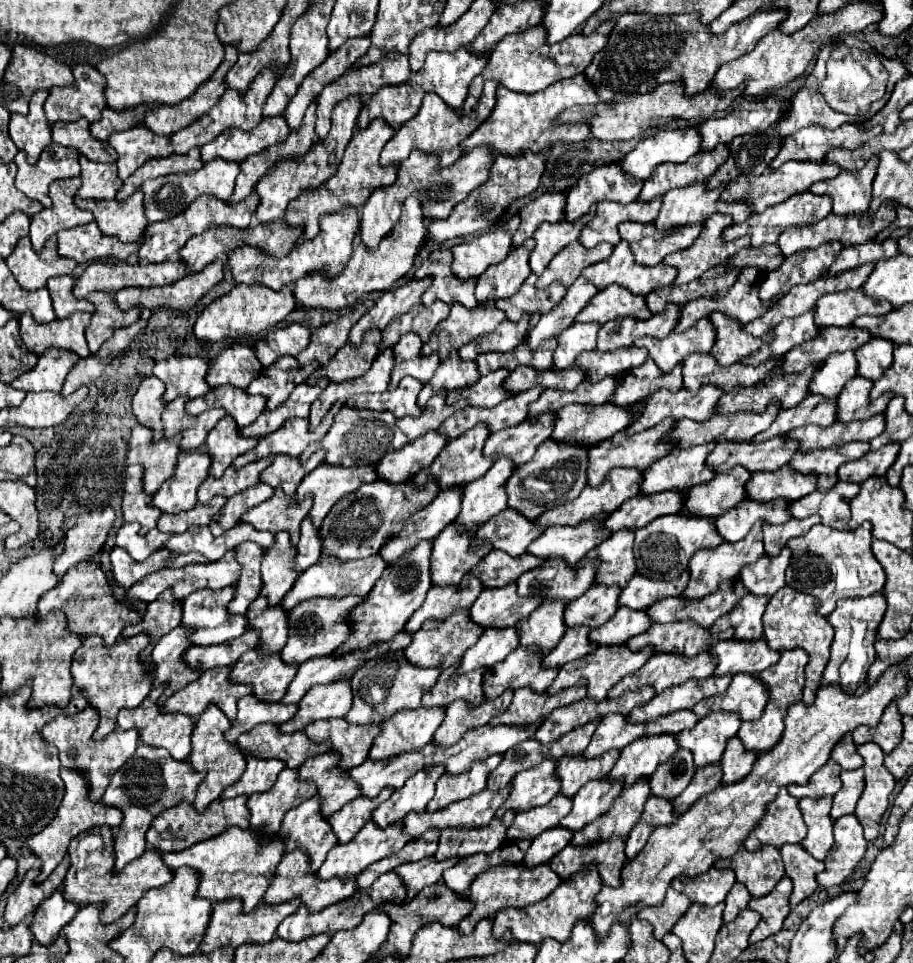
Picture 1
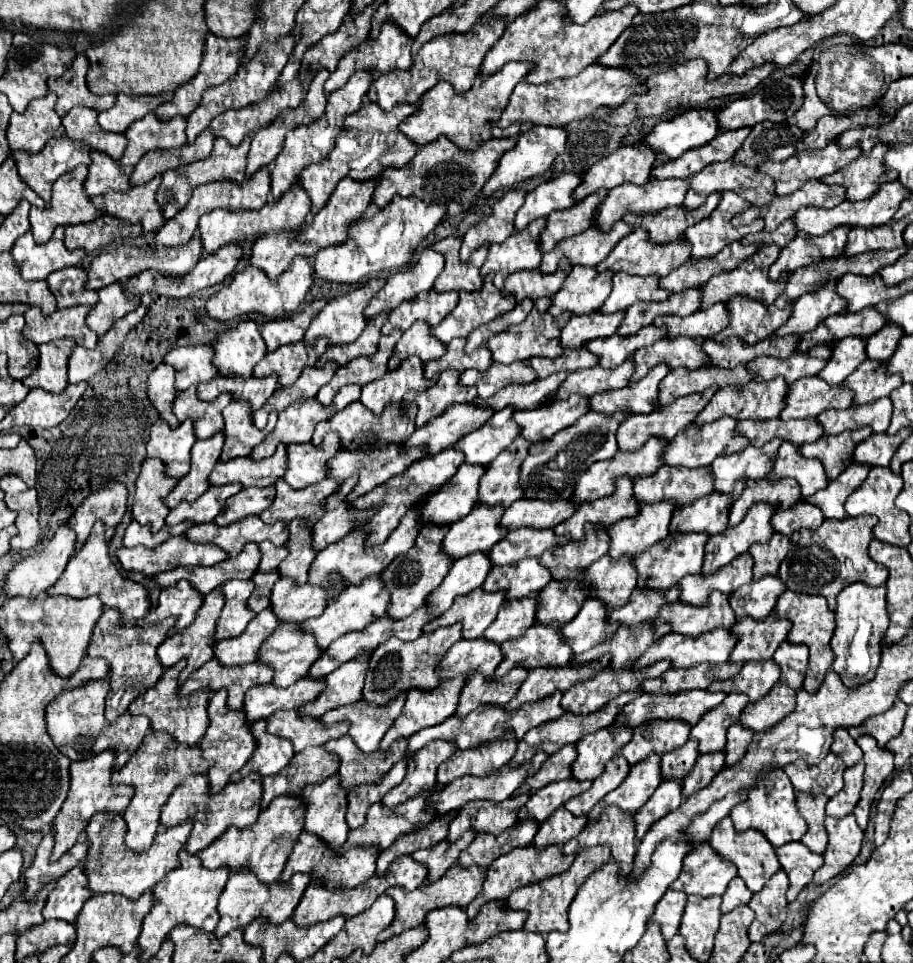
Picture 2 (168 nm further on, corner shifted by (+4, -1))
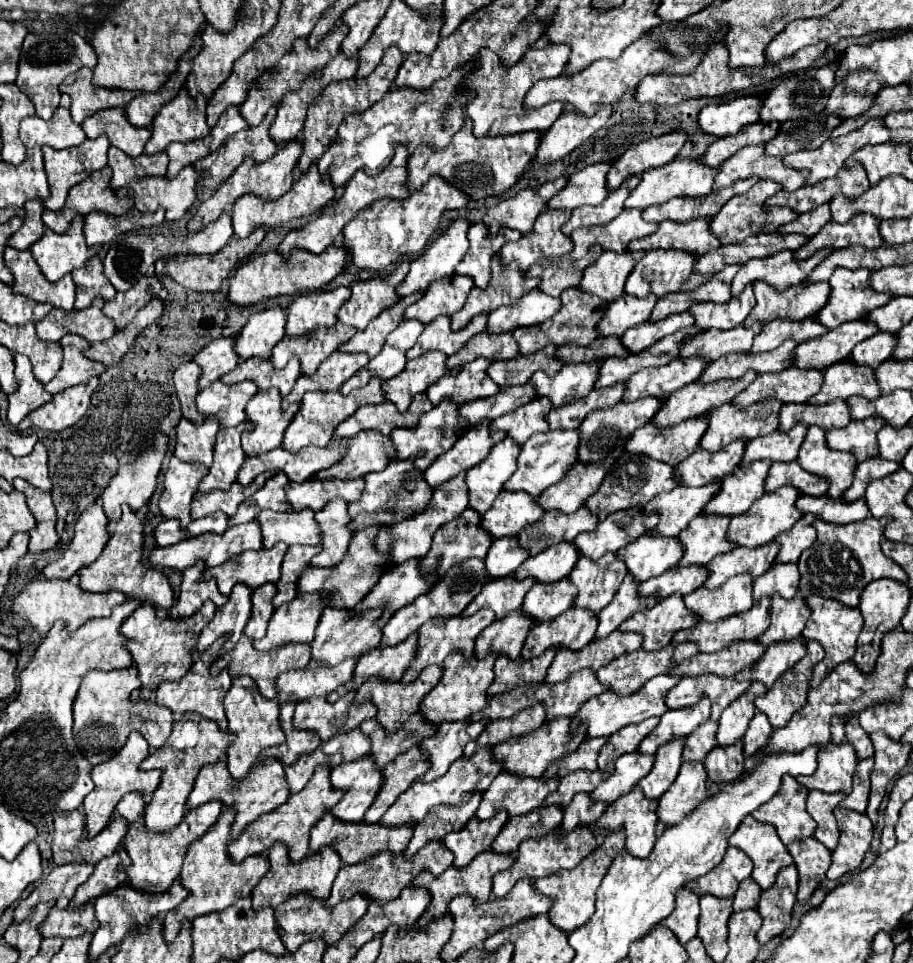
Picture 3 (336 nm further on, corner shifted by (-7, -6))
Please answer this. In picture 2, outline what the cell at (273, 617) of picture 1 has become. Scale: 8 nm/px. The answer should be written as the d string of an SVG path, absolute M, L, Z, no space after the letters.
M279 578L271 590L271 604L269 608L279 618L279 622L293 622L303 624L307 618L313 618L323 612L329 598L337 596L343 586L319 588L311 584L297 586L289 578Z

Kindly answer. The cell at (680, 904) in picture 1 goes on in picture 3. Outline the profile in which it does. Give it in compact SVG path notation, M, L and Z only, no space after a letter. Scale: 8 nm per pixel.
M682 887L676 895L676 909L662 921L662 925L668 927L678 937L678 941L684 945L692 937L696 937L698 915L700 915L698 895Z

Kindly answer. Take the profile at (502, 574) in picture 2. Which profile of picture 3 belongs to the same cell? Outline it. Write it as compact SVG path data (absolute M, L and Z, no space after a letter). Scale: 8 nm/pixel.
M558 543L542 551L542 555L534 555L526 559L520 565L520 569L514 573L514 577L516 579L534 577L540 583L554 583L570 575L578 557L580 557L578 547L574 547L572 543Z

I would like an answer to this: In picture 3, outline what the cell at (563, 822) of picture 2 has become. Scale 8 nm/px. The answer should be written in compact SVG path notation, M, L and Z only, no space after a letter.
M574 795L574 799L570 801L570 807L564 809L564 819L560 829L572 831L580 823L594 825L598 817L604 813L604 809L606 809L606 803L594 803L590 795Z

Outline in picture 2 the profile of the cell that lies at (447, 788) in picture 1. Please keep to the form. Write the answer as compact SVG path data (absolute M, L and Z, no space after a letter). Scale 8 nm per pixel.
M509 734L503 742L491 742L475 750L457 750L447 762L443 762L437 770L437 784L447 786L449 782L463 776L487 778L491 772L497 772L503 764L507 764L517 750L515 738Z

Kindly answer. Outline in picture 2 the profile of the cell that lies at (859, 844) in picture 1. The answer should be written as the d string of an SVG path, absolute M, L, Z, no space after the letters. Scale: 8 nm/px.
M853 814L843 818L825 818L825 828L829 834L829 844L823 854L825 864L813 876L815 884L827 882L851 866L863 842L863 830L857 826Z

